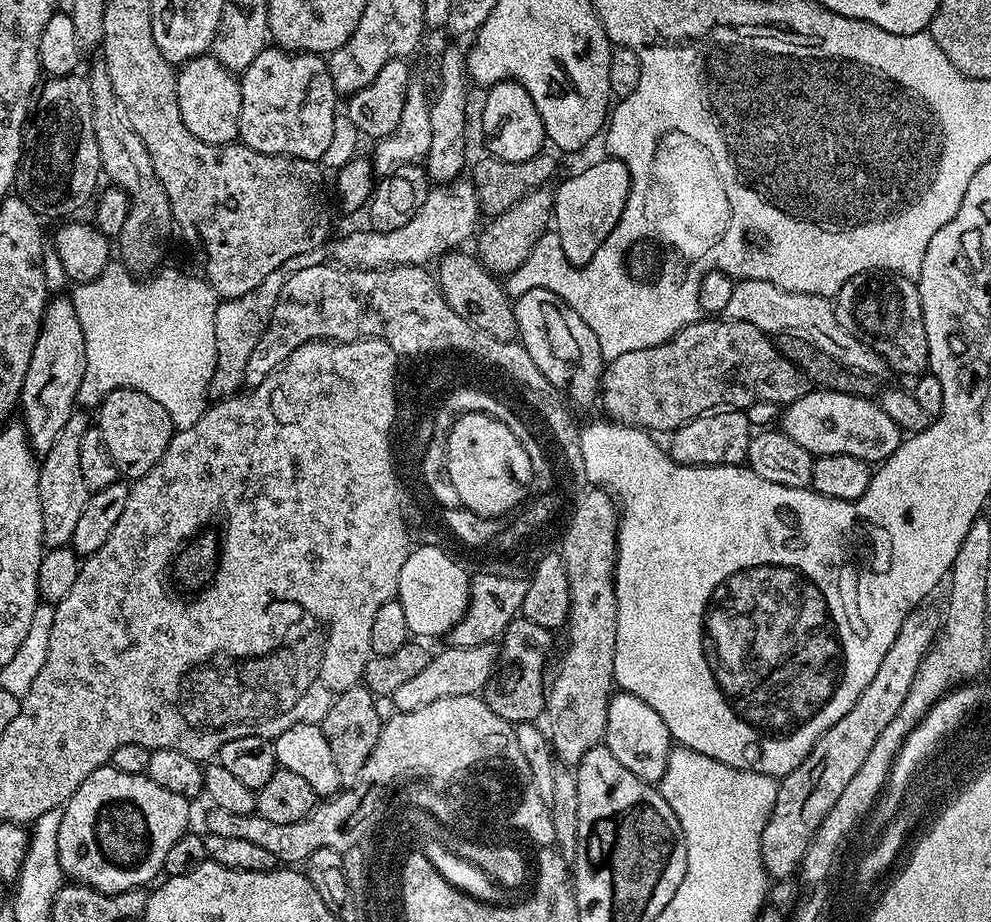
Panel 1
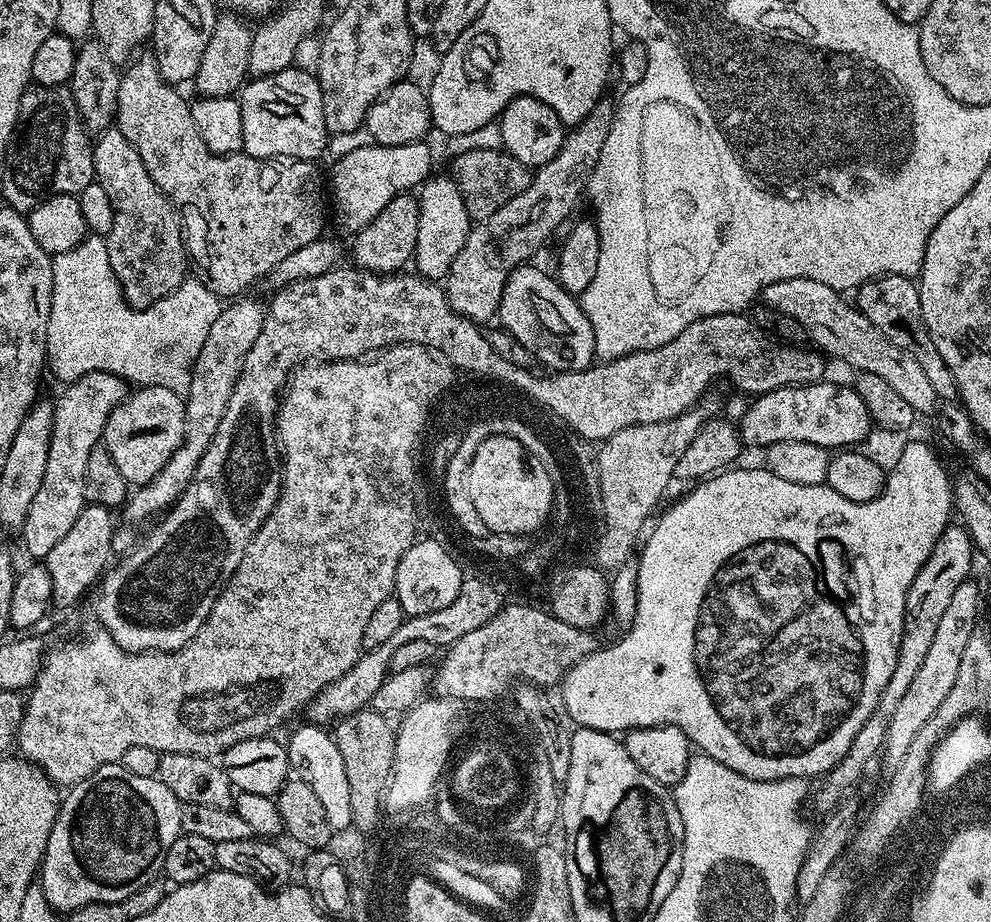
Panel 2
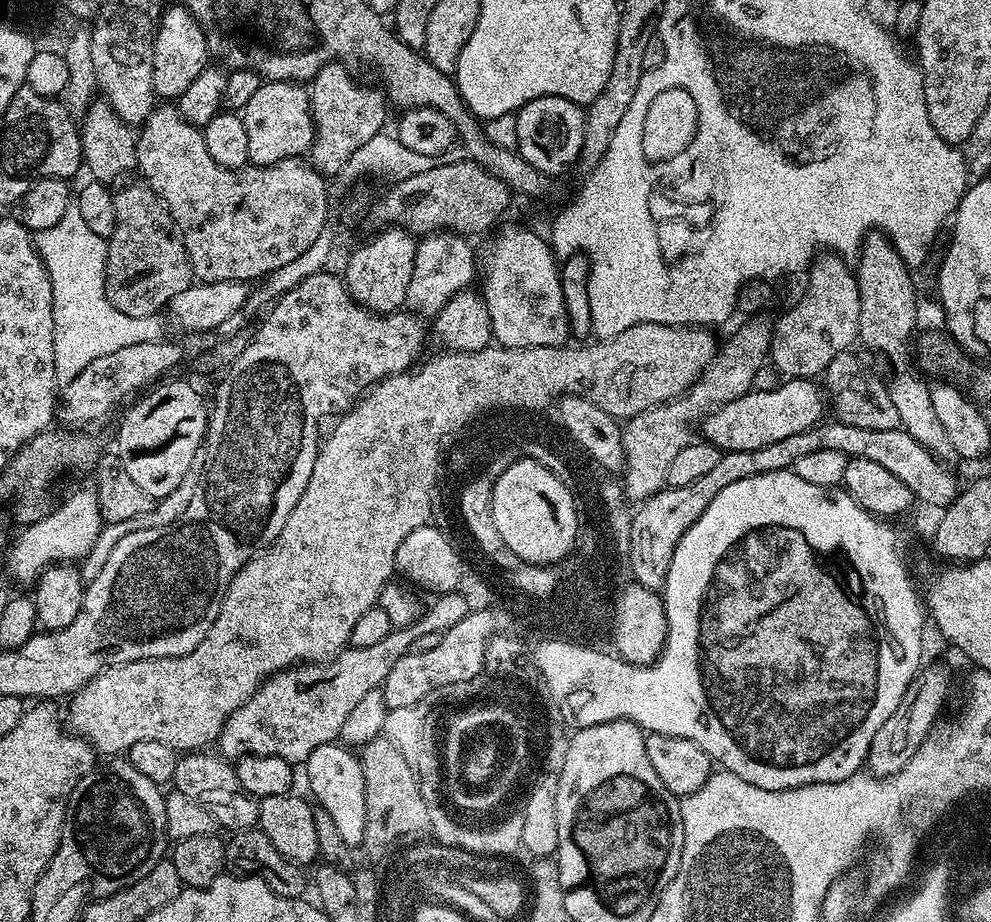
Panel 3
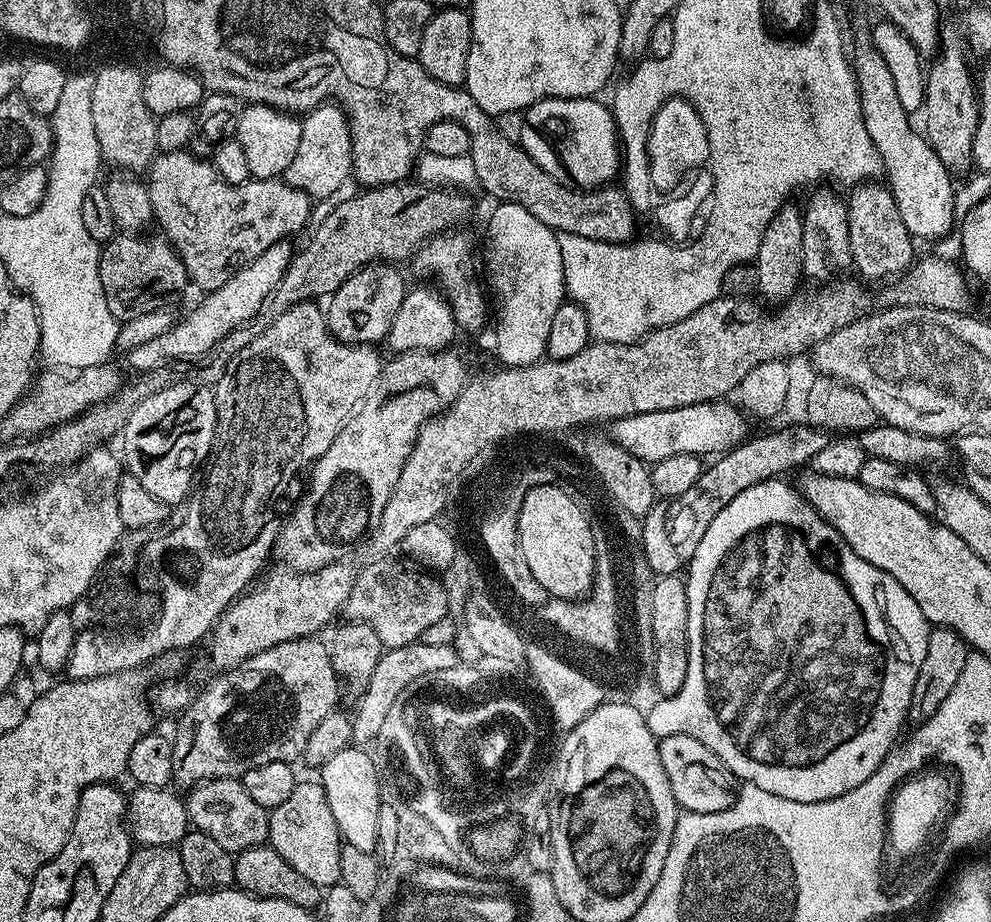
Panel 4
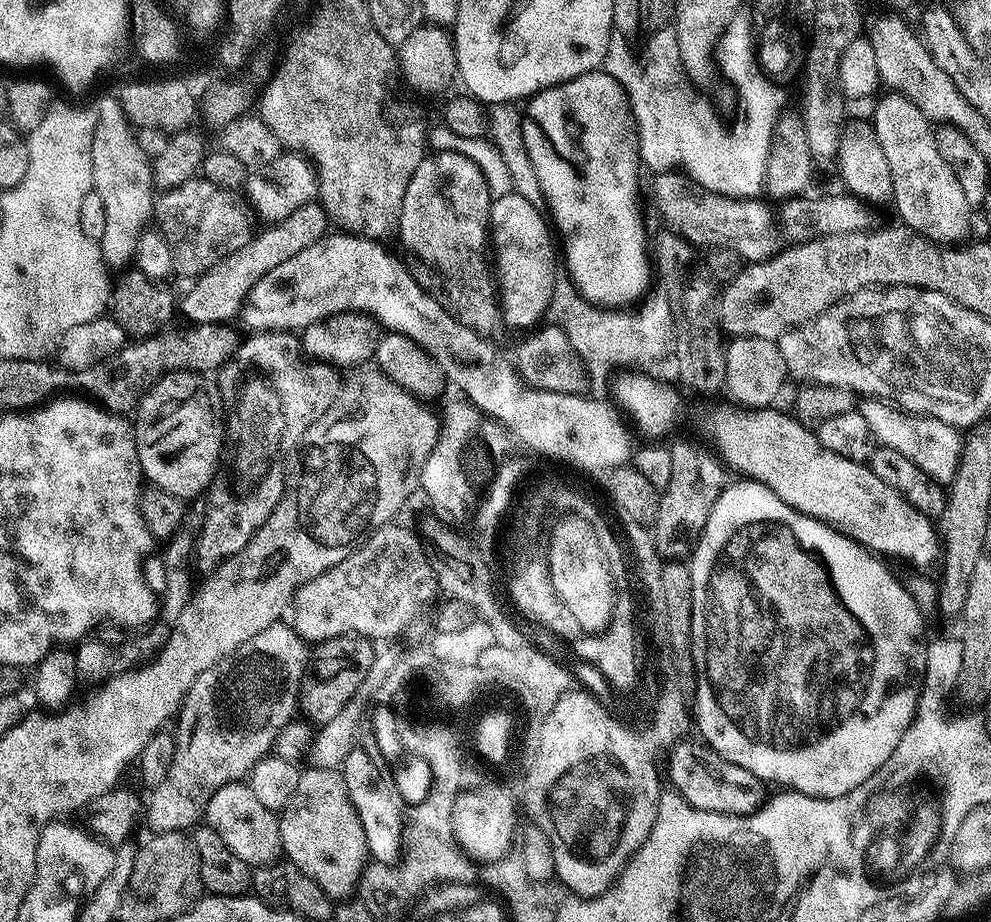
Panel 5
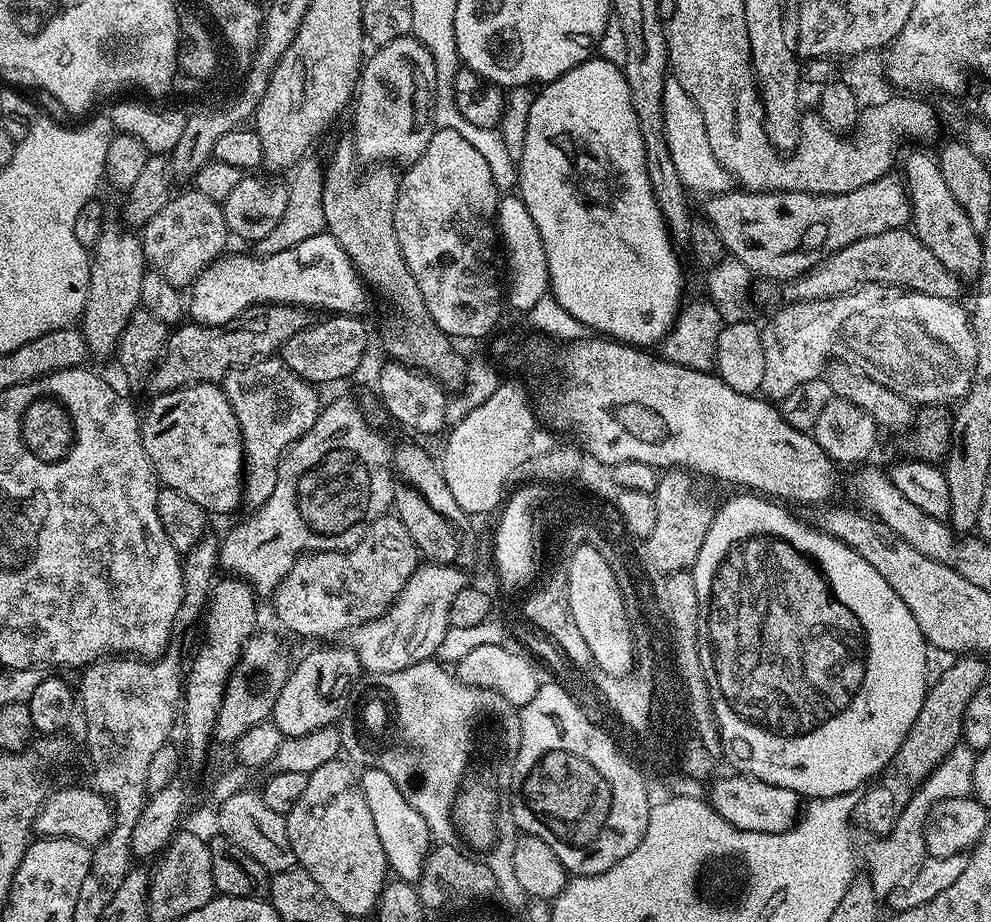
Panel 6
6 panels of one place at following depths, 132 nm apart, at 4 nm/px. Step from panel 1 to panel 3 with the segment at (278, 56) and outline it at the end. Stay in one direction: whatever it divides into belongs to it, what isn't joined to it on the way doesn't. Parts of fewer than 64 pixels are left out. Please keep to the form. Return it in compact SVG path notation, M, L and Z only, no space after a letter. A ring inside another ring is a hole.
M291 80L261 83L260 89L250 94L250 102L246 102L242 115L253 165L294 160L303 157L311 149L316 133L316 124L312 120L312 101L309 89L299 83Z

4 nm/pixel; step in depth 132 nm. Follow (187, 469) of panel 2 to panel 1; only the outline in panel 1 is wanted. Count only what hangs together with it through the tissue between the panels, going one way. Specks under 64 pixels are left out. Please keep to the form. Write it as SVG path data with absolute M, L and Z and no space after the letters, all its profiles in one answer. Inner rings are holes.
M319 251L298 254L298 258L290 258L290 262L266 274L266 278L262 278L262 282L258 282L258 286L254 286L250 294L242 294L233 300L221 299L217 303L214 314L216 365L214 366L214 378L210 378L208 387L209 397L227 398L237 395L245 387L246 362L250 362L250 354L254 354L254 346L258 346L258 338L262 338L270 322L272 311L278 302L278 294L282 294L285 279L306 266L321 263L322 256L320 255Z

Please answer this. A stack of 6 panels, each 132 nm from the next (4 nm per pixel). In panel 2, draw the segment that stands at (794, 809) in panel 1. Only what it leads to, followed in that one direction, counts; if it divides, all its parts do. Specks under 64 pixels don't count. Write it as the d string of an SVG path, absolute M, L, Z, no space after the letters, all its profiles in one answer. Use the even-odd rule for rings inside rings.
M956 522L949 523L944 533L938 538L938 542L934 542L934 550L930 550L930 558L926 558L914 582L910 582L910 590L906 594L902 642L898 646L894 674L890 674L890 682L886 682L886 690L882 690L882 698L878 698L878 706L874 706L870 718L866 718L862 730L854 734L854 742L850 742L848 753L835 764L831 772L827 773L823 781L825 782L824 789L820 792L822 799L831 799L832 802L840 800L842 794L854 789L852 787L859 782L860 775L863 774L868 763L875 756L877 759L881 755L886 730L890 726L890 718L894 718L894 710L902 703L902 697L905 696L910 681L918 675L922 661L925 660L930 650L942 614L954 598L954 590L958 590L958 586L962 586L962 582L973 575L972 556L974 557L973 541L967 528Z

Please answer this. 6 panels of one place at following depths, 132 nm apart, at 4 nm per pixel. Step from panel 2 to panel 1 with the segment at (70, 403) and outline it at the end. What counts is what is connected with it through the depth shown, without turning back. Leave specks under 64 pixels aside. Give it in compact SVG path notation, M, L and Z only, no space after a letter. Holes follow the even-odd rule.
M80 410L73 411L70 422L66 422L66 426L62 426L62 434L58 434L58 442L54 442L40 464L42 526L48 548L62 548L71 541L82 506L86 506L90 495L86 482L82 482L82 469L78 467L78 446L82 446L82 434L90 426L90 420L83 414Z

